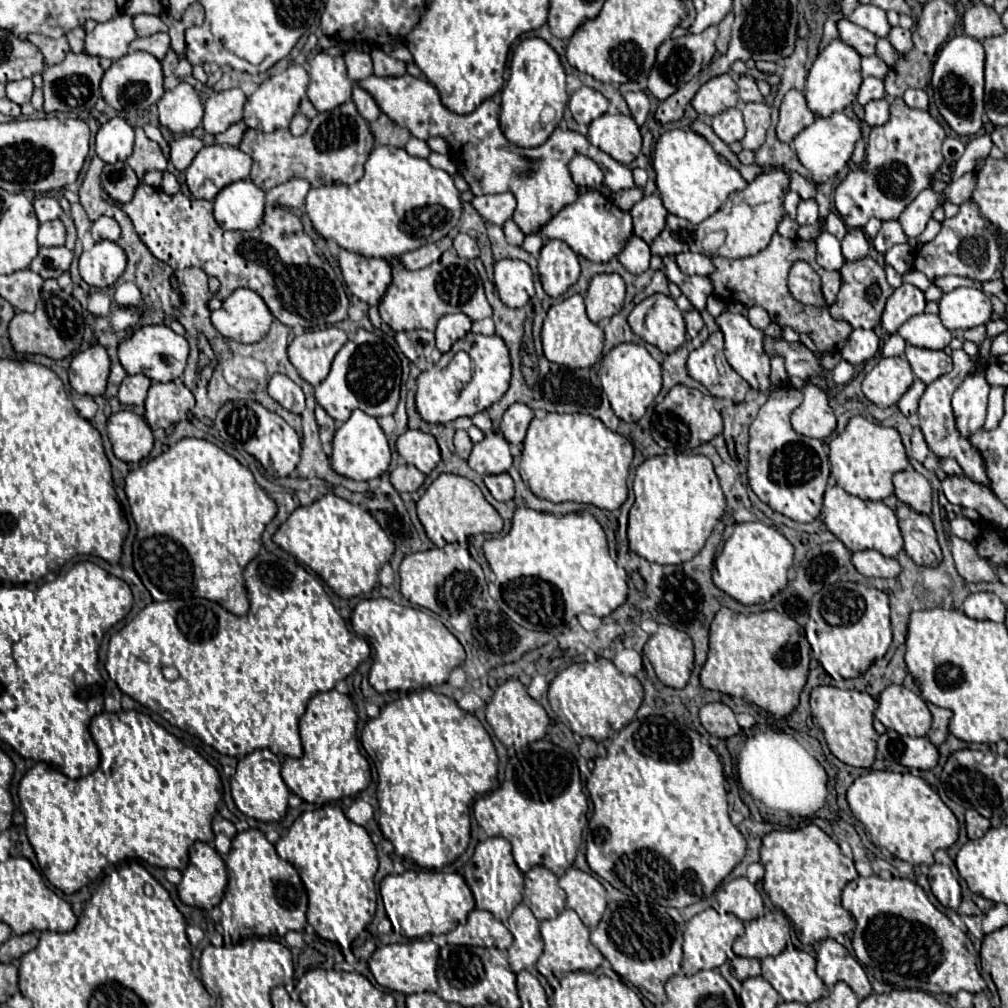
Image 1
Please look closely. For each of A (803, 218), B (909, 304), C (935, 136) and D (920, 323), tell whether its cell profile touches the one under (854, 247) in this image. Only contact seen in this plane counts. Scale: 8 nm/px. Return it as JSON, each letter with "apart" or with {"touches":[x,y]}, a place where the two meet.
{"A":"apart","B":"apart","C":{"touches":[855,227]},"D":"apart"}

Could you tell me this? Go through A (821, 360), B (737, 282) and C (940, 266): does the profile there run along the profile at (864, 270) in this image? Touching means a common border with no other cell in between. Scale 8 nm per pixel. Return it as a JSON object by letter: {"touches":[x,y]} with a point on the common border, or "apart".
{"A":"apart","B":{"touches":[833,303]},"C":"apart"}

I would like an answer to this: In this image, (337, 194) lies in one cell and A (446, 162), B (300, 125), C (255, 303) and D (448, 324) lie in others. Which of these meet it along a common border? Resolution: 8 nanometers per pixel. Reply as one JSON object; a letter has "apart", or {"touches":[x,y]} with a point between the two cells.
{"A":{"touches":[438,167]},"B":"apart","C":"apart","D":"apart"}

